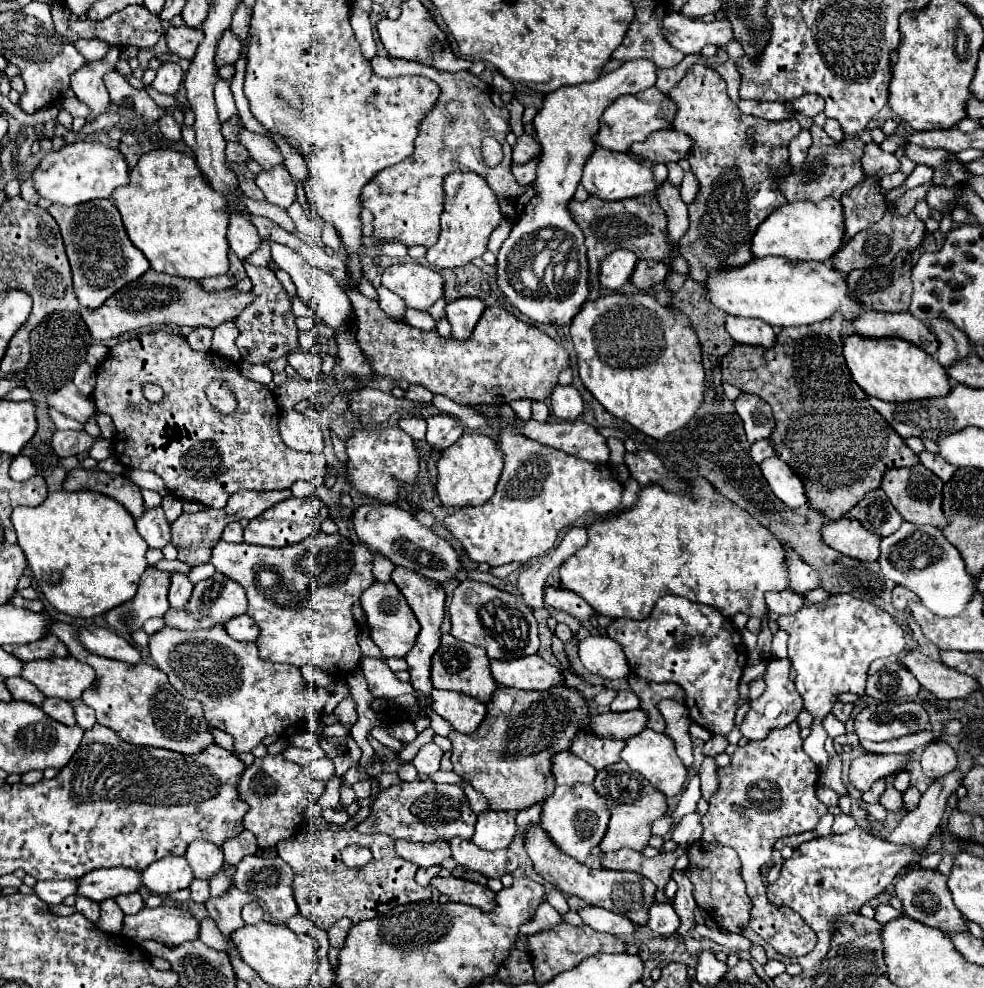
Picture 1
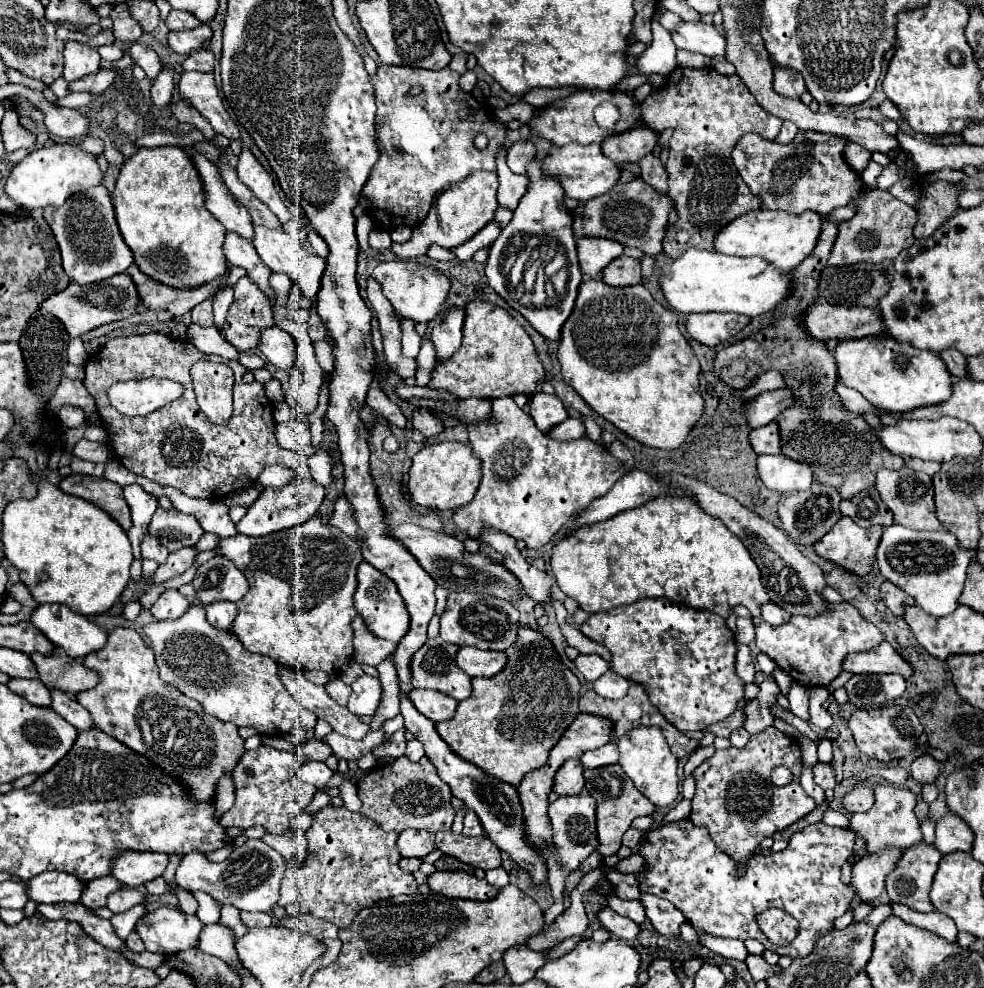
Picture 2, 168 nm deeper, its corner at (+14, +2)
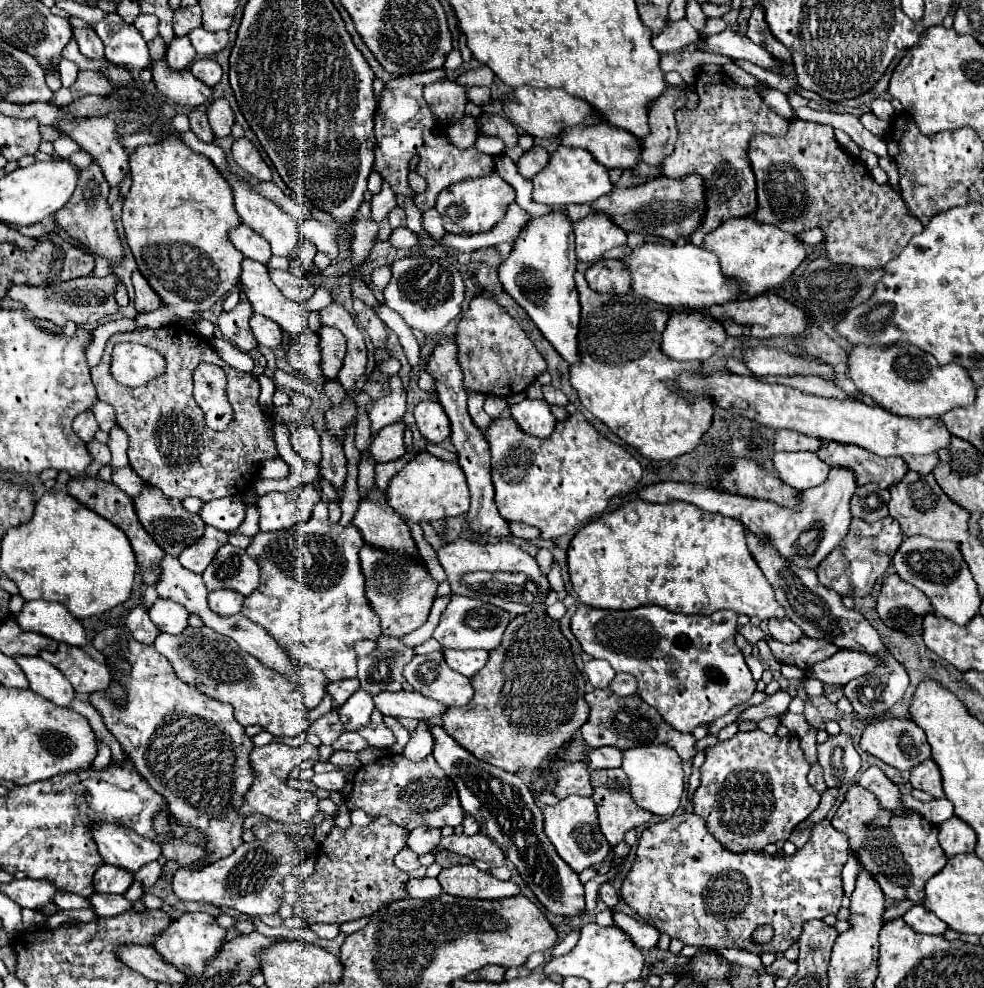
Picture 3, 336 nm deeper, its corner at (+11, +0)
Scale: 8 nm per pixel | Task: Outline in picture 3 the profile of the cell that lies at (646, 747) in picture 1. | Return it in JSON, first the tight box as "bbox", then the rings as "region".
{"bbox":[622,744,684,816],"region":[[[648,744],[628,748],[624,750],[622,768],[630,778],[630,794],[638,802],[638,806],[656,816],[672,816],[678,810],[684,792],[684,772],[682,772],[682,760],[674,748],[670,748],[668,744]]]}

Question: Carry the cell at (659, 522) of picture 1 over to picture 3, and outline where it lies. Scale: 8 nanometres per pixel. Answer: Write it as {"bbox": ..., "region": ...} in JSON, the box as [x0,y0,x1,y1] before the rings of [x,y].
{"bbox":[568,500,786,620],"region":[[[628,500],[624,506],[592,520],[574,534],[568,546],[568,572],[578,600],[592,608],[628,610],[642,604],[656,604],[682,614],[708,616],[716,610],[732,610],[760,620],[786,616],[784,608],[774,600],[772,586],[746,548],[744,524],[734,518],[704,512],[688,502],[650,504]]]}

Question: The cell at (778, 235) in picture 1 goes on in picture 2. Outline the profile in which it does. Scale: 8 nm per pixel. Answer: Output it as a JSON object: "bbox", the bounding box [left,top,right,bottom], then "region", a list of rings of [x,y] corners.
{"bbox":[713,208,821,274],"region":[[[759,208],[747,212],[745,216],[737,216],[737,220],[731,220],[731,224],[721,228],[721,232],[717,232],[713,248],[719,254],[759,256],[765,262],[773,264],[779,272],[787,274],[811,254],[811,250],[817,244],[819,232],[821,232],[821,216],[815,212],[803,212],[799,216],[793,216],[781,210],[773,212],[767,208]]]}

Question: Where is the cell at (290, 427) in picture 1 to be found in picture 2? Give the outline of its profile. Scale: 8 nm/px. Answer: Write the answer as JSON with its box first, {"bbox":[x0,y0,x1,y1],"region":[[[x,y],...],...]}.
{"bbox":[277,420,315,456],"region":[[[289,420],[283,424],[277,424],[277,442],[281,448],[293,450],[301,456],[311,456],[315,454],[315,448],[311,446],[311,430],[309,424],[303,420]]]}

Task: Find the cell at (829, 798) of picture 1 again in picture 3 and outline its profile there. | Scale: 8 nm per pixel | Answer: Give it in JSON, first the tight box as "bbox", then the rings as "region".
{"bbox":[818,732,860,788],"region":[[[844,732],[818,744],[818,762],[824,768],[824,782],[828,788],[850,784],[860,770],[860,754],[856,752],[852,738]]]}

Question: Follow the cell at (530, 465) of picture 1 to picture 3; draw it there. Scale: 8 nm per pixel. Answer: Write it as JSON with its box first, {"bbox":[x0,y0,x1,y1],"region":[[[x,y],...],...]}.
{"bbox":[484,412,642,540],"region":[[[580,412],[572,414],[564,422],[558,422],[552,436],[544,440],[526,434],[520,426],[516,426],[516,420],[512,416],[494,418],[484,432],[484,438],[492,452],[492,484],[500,516],[506,522],[522,522],[540,528],[540,540],[554,540],[568,534],[576,526],[590,522],[608,508],[608,502],[614,496],[630,494],[642,476],[638,460],[622,446],[602,436]]]}

